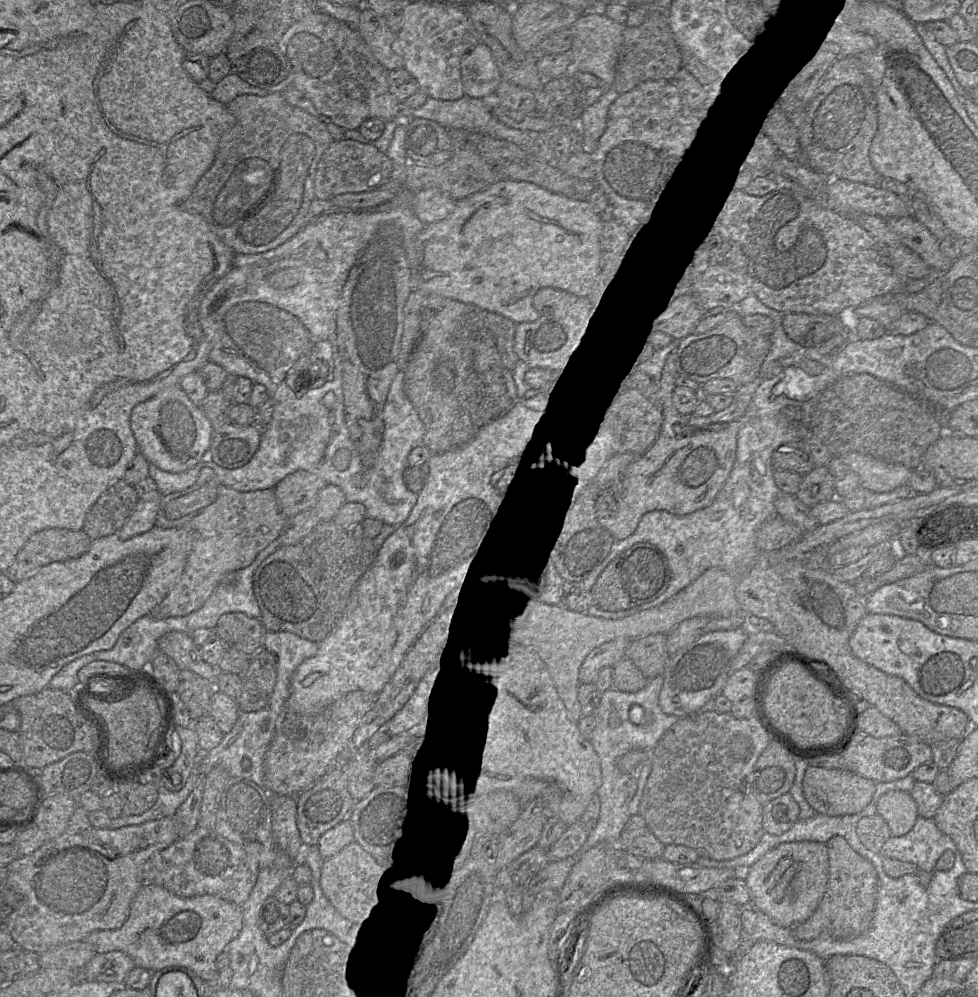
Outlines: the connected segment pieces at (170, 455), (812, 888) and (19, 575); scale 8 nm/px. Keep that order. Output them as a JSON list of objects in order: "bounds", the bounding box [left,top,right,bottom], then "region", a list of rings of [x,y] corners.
[{"bounds":[130,386,213,473],"region":[[[179,386],[164,389],[137,404],[131,411],[130,427],[138,452],[161,470],[180,473],[208,459],[213,428],[203,410],[195,406]]]},{"bounds":[744,841,829,928],"region":[[[799,841],[781,843],[744,871],[750,903],[775,923],[793,928],[814,913],[828,881],[829,857],[825,843]]]},{"bounds":[4,529,91,583],"region":[[[44,529],[28,539],[4,573],[18,583],[52,562],[80,557],[89,550],[91,542],[82,529]]]}]

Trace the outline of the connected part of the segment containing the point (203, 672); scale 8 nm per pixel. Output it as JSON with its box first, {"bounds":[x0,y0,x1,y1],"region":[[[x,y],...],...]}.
{"bounds":[158,631,219,685],"region":[[[182,631],[165,633],[158,640],[158,652],[172,658],[179,670],[194,672],[214,685],[219,670],[202,659],[190,634]]]}

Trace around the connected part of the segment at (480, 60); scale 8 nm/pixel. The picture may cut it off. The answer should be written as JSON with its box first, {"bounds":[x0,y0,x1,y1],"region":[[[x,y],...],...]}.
{"bounds":[461,43,503,98],"region":[[[478,43],[463,57],[461,75],[465,94],[474,98],[495,94],[503,79],[492,51],[484,43]]]}

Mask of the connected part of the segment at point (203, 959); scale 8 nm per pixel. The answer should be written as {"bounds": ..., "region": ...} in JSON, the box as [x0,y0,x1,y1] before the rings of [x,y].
{"bounds":[84,884,242,981],"region":[[[144,884],[135,895],[130,909],[130,915],[119,929],[96,930],[88,934],[84,941],[90,944],[96,953],[121,951],[127,954],[141,967],[150,972],[156,972],[166,967],[185,967],[193,971],[203,981],[219,979],[216,959],[226,949],[242,928],[242,908],[240,905],[224,900],[214,895],[194,897],[178,896],[171,891],[155,885]]]}

